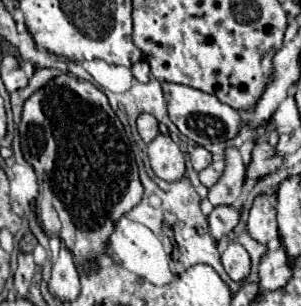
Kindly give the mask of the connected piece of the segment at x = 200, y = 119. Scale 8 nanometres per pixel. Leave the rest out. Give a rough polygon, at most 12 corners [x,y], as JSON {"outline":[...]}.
{"outline":[[163,83],[169,119],[201,147],[231,141],[241,113],[189,85]]}

